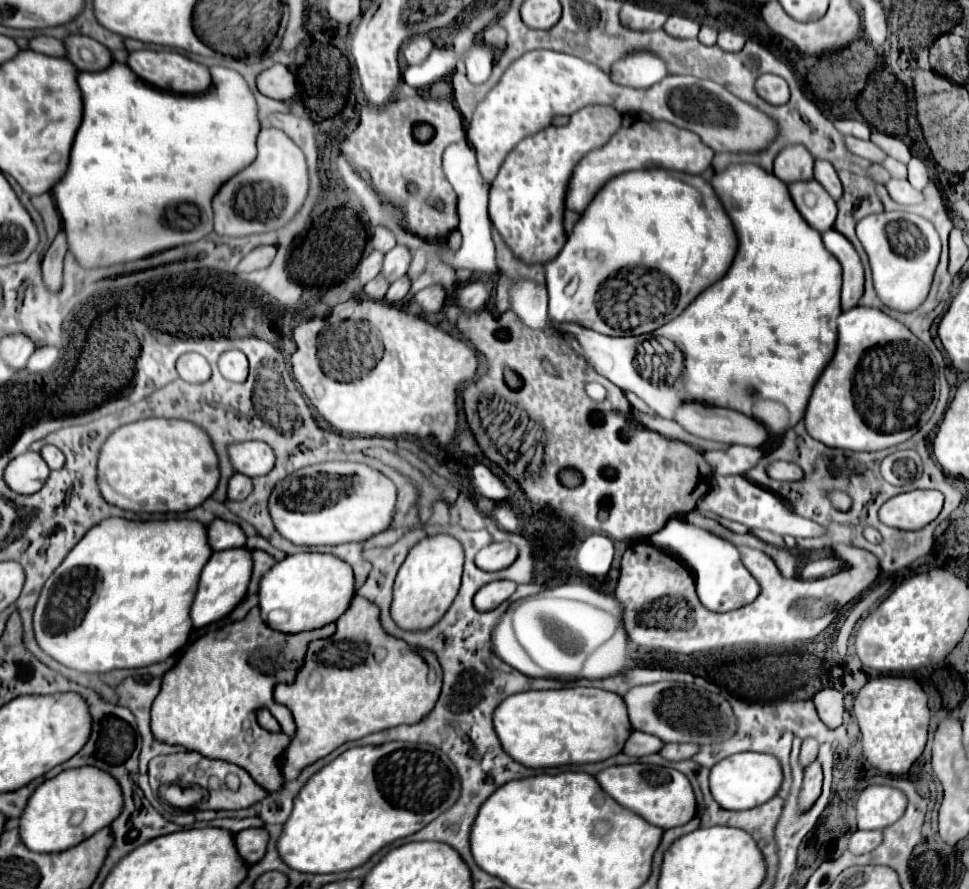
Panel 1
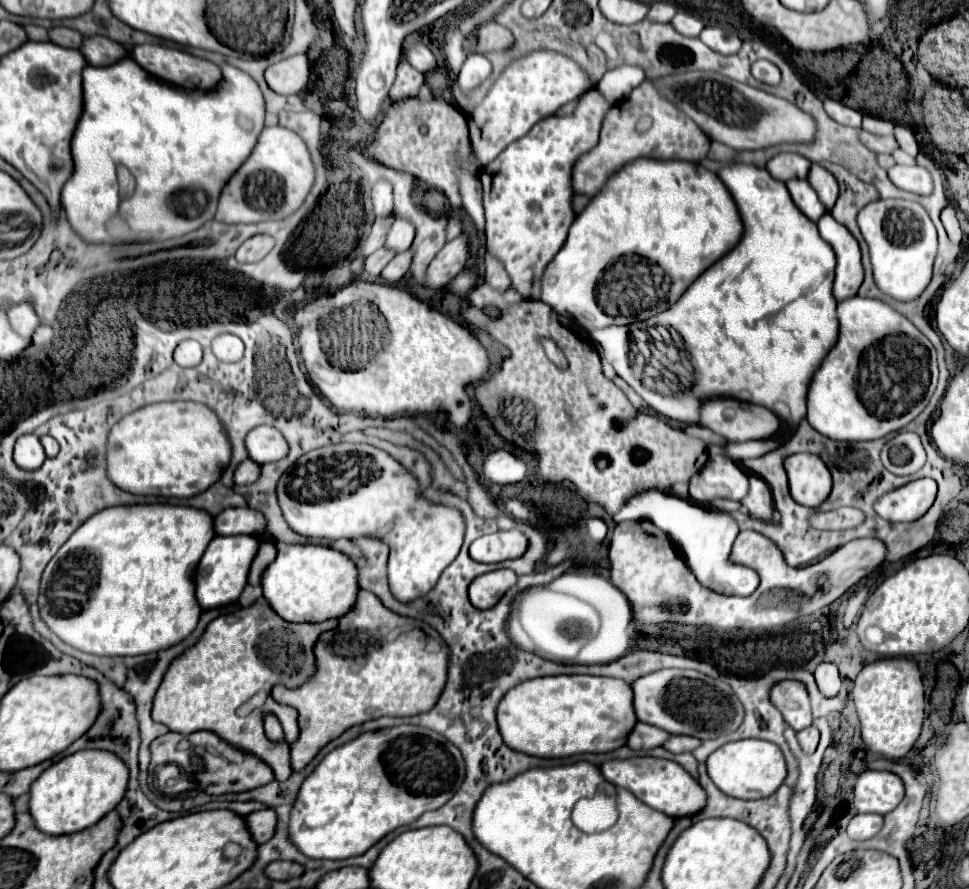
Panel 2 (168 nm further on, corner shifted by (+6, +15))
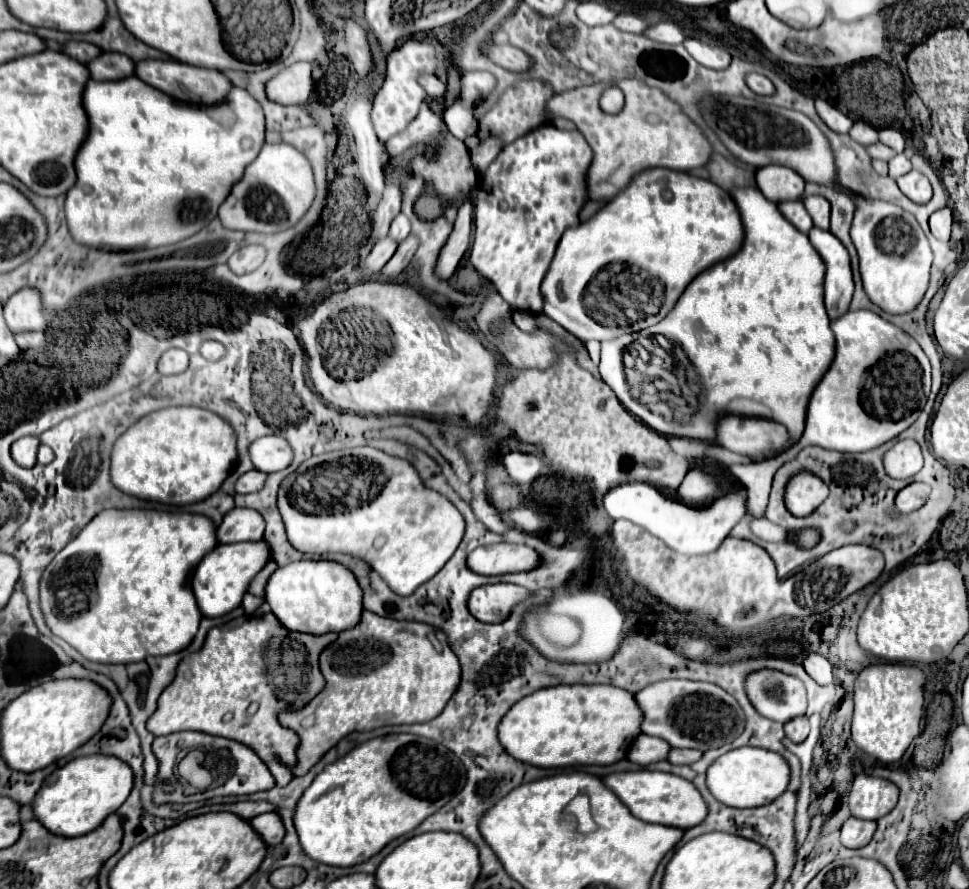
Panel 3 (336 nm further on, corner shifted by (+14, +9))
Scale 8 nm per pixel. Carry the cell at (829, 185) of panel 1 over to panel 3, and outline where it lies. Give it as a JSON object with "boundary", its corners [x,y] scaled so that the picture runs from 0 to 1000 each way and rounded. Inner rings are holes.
{"boundary":[[[835,220],[831,223],[831,234],[839,245],[839,252],[847,259],[856,259],[856,227],[849,220]]]}

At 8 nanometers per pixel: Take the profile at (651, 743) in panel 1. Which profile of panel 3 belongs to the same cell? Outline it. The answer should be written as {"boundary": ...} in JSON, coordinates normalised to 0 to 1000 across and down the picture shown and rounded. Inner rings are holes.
{"boundary":[[[659,826],[647,848],[647,853],[659,862],[670,862],[670,859],[676,859],[676,857],[682,857],[688,853],[692,839],[682,832],[682,830],[676,830],[676,828],[666,828],[666,826]]]}

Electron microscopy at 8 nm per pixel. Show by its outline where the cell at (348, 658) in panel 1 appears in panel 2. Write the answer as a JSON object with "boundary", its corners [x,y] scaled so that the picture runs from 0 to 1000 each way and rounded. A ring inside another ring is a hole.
{"boundary":[[[370,664],[364,684],[350,695],[350,704],[329,715],[323,729],[325,742],[327,742],[327,756],[323,758],[323,765],[317,765],[315,769],[311,769],[311,774],[302,774],[302,776],[290,769],[282,772],[280,783],[288,792],[302,794],[309,801],[311,826],[300,837],[302,866],[315,864],[335,837],[340,837],[342,832],[346,832],[366,814],[375,814],[379,810],[387,810],[393,805],[426,805],[447,796],[461,765],[463,733],[459,727],[455,727],[455,731],[443,733],[441,729],[443,718],[434,706],[414,709],[414,704],[428,704],[428,702],[424,695],[416,695],[399,686],[385,666]]]}

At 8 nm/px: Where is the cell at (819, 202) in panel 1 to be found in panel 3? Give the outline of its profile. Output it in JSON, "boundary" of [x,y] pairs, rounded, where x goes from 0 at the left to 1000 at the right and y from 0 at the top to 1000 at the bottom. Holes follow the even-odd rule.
{"boundary":[[[812,225],[812,227],[806,227],[804,229],[804,238],[810,243],[810,247],[814,247],[825,261],[833,263],[837,256],[839,256],[839,250],[837,250],[837,243],[833,241],[829,227],[825,225]]]}

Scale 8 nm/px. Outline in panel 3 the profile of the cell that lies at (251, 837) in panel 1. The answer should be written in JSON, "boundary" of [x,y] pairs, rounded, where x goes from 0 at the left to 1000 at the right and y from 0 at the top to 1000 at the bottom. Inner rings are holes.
{"boundary":[[[278,913],[278,916],[267,916],[259,922],[259,929],[267,936],[269,943],[273,943],[276,952],[284,952],[292,945],[294,940],[294,929],[290,925],[290,918],[286,913]]]}

